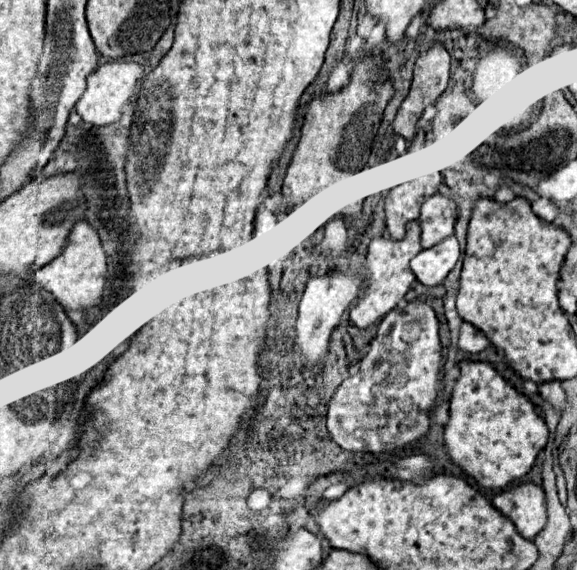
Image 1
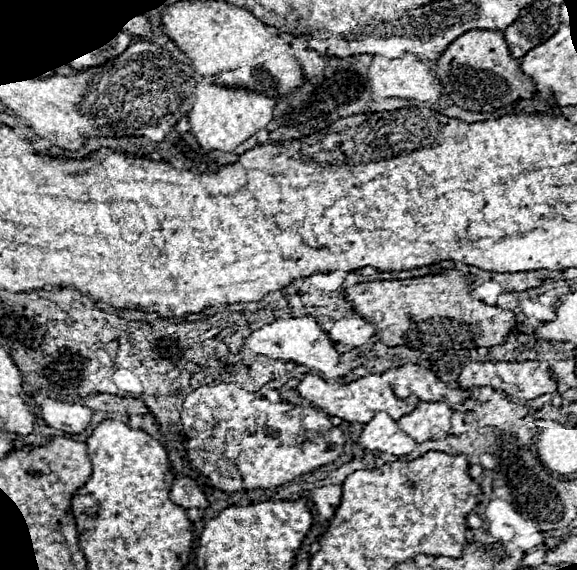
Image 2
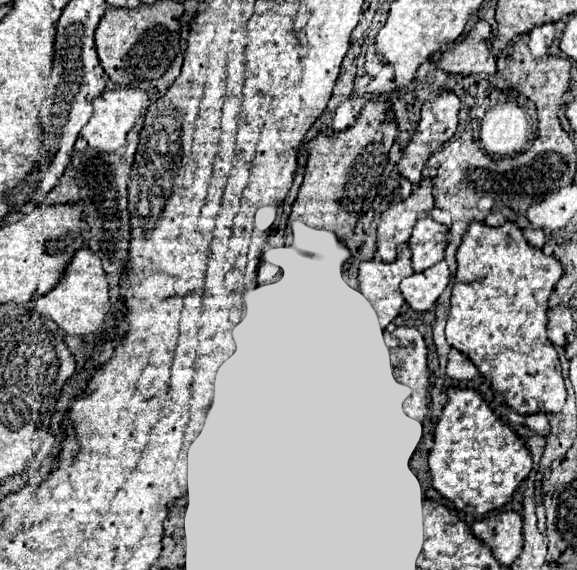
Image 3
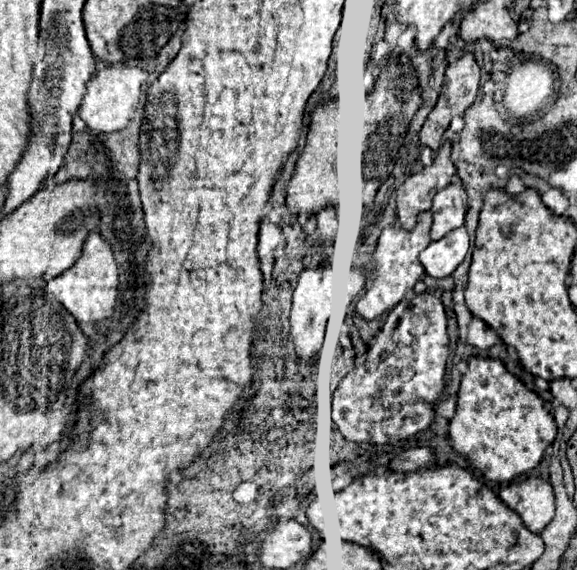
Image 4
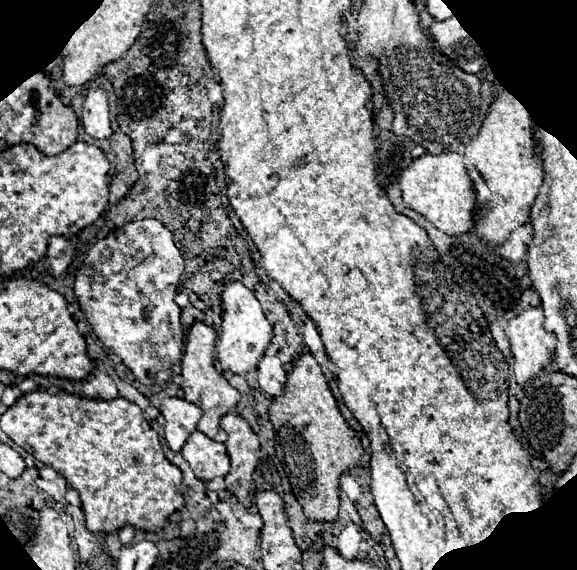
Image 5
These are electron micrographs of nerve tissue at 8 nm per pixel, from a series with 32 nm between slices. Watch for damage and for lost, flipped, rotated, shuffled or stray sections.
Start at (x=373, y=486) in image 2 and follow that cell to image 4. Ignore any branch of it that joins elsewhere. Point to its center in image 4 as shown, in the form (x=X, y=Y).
(x=517, y=284)

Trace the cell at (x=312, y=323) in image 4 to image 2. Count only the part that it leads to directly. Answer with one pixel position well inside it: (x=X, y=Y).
(x=301, y=343)

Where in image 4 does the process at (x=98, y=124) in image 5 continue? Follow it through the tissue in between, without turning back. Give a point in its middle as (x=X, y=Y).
(x=289, y=542)

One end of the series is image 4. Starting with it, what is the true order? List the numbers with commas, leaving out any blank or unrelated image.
4, 1, 3, 2, 5

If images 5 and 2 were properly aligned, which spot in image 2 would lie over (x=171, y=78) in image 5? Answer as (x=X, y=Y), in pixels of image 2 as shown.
(x=56, y=336)

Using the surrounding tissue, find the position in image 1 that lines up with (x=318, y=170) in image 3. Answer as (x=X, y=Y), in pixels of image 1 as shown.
(x=312, y=133)

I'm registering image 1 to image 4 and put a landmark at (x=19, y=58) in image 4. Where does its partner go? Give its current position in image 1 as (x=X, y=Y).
(x=24, y=55)

